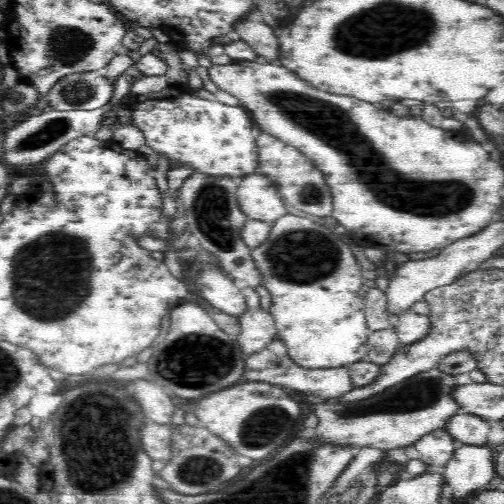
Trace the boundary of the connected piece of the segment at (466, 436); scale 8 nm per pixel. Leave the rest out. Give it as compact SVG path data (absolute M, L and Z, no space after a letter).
M454 414L445 424L445 430L456 440L469 445L490 445L488 432L491 426L484 418L473 414Z

